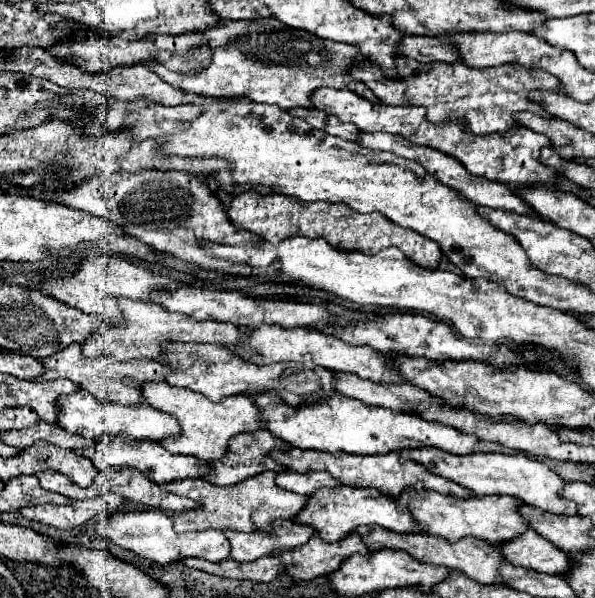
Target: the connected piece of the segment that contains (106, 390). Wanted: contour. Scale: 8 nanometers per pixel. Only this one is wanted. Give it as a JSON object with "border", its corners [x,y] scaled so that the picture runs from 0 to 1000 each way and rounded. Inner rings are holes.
{"border":[[[116,575],[113,582],[106,582],[106,589],[99,585],[92,595],[82,595],[79,602],[72,602],[72,609],[79,609],[79,622],[72,625],[72,632],[66,635],[82,635],[82,632],[116,632],[119,639],[129,639],[136,649],[150,652],[156,662],[163,662],[166,669],[176,672],[193,672],[203,679],[237,679],[247,676],[237,645],[247,639],[261,639],[261,635],[277,635],[291,615],[284,615],[274,605],[261,605],[261,602],[220,602],[220,605],[197,605],[193,599],[183,595],[163,595],[163,599],[146,599],[136,589],[136,575]],[[210,632],[220,632],[224,642],[210,642]]]}

